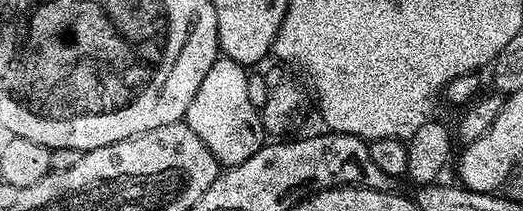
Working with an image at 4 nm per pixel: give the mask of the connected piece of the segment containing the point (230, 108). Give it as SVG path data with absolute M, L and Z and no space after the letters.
M223 55L217 57L216 65L210 69L202 87L197 91L186 114L186 124L220 160L221 166L241 165L250 155L254 155L266 143L266 130L261 121L261 110L252 102L252 89L248 86L249 70L234 59Z

